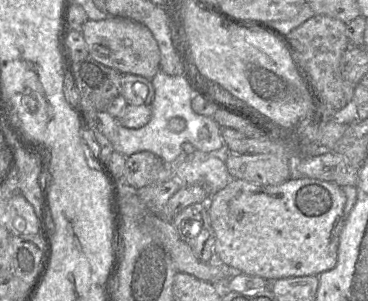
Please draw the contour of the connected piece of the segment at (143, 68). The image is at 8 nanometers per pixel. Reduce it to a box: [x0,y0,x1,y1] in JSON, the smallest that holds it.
[81,16,160,80]

